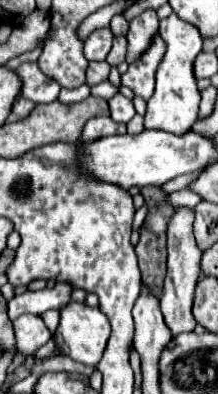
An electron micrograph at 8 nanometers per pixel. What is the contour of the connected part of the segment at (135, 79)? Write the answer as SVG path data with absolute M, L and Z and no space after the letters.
M157 35L149 47L149 51L145 51L145 55L131 65L131 69L121 75L121 83L131 87L131 91L141 97L141 99L149 99L153 95L153 79L155 79L155 69L161 61L161 55L165 53L165 43L161 41L161 37Z

